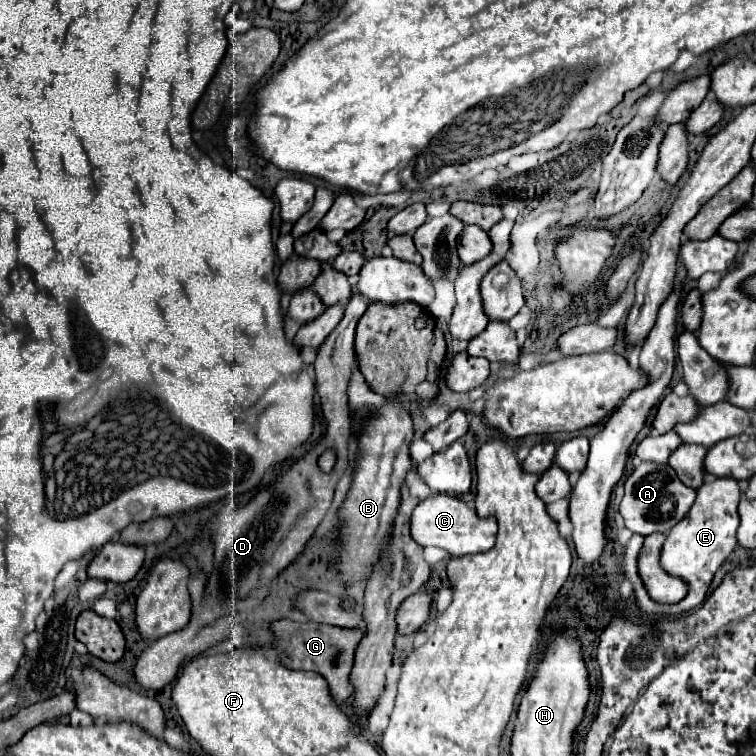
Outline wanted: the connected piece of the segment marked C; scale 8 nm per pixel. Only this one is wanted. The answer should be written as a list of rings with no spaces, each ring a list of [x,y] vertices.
[[[437,495],[421,501],[411,515],[411,537],[423,547],[435,545],[445,549],[453,557],[489,551],[495,543],[495,535],[497,535],[495,517],[479,517],[475,507],[469,507],[465,501],[451,495]]]

